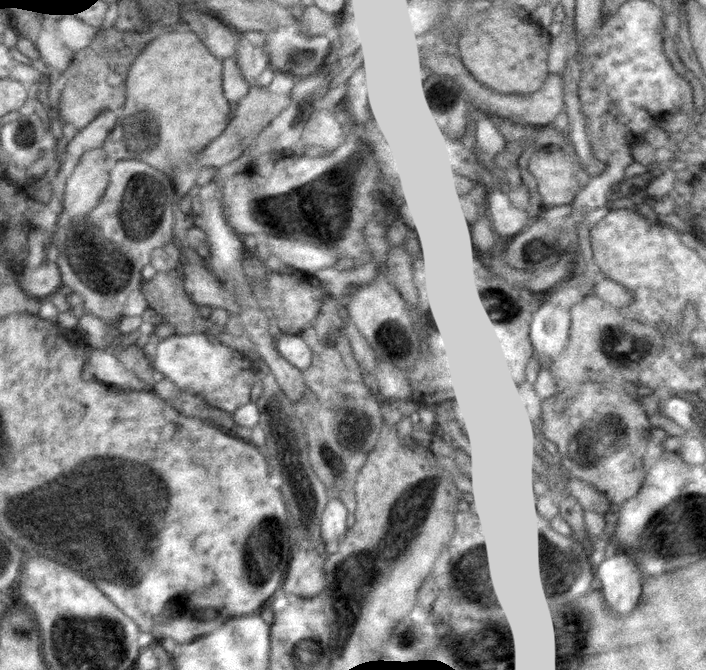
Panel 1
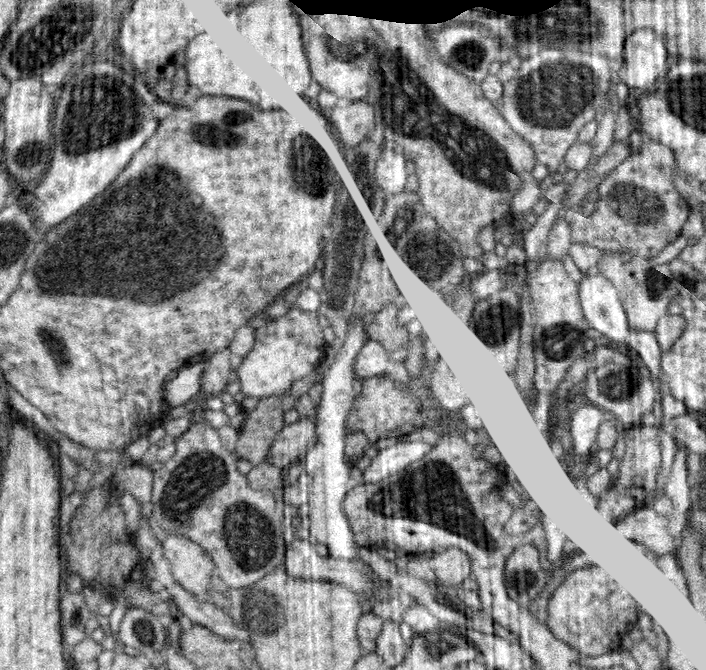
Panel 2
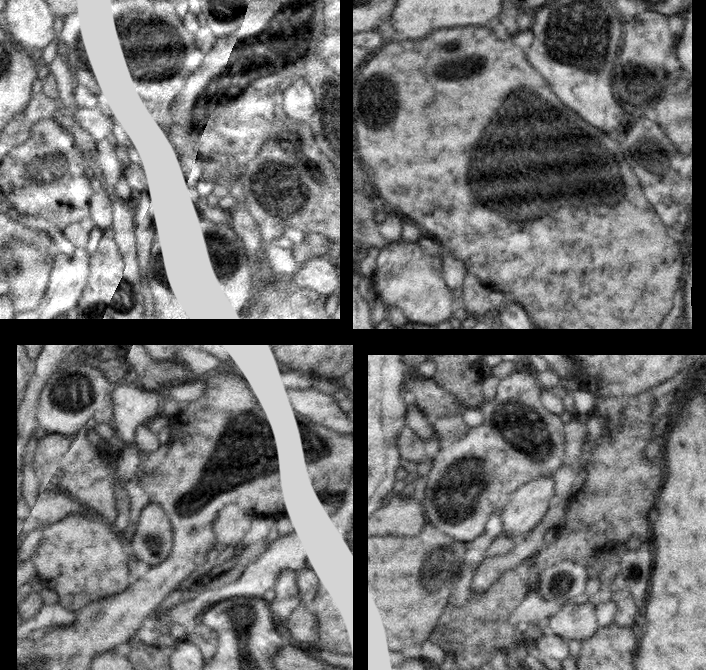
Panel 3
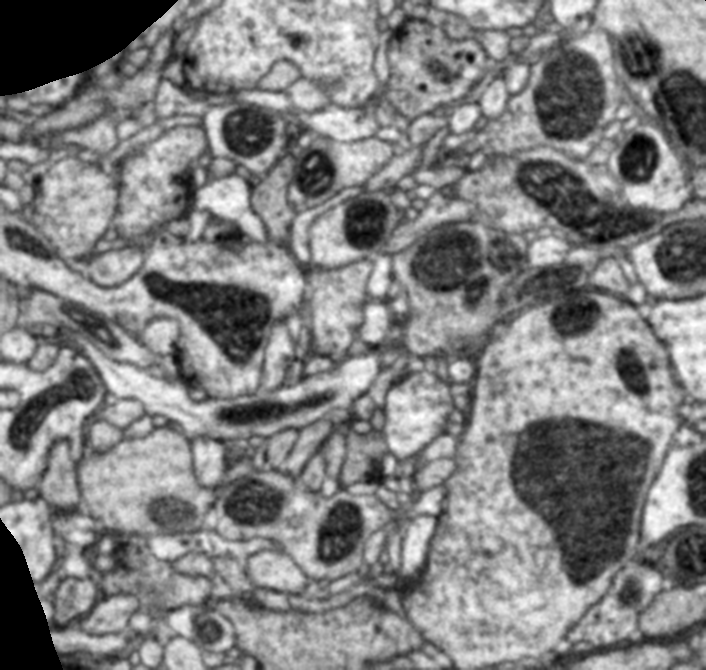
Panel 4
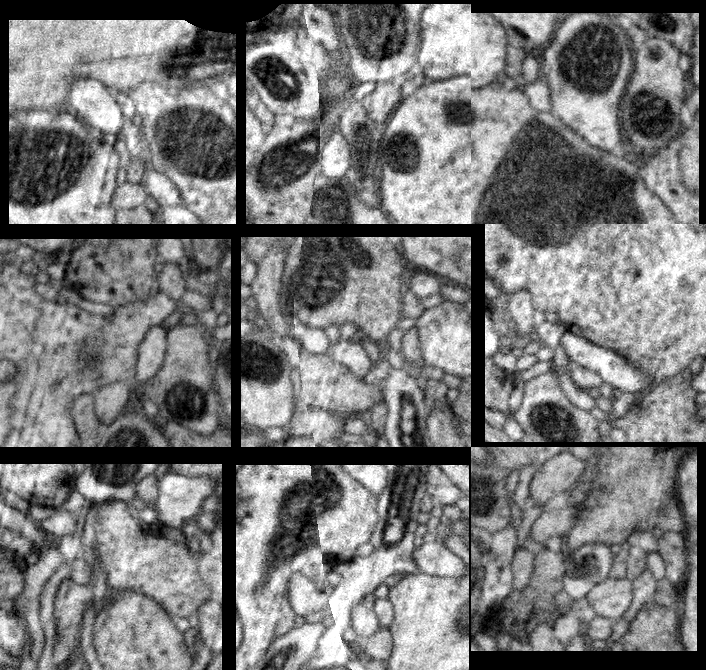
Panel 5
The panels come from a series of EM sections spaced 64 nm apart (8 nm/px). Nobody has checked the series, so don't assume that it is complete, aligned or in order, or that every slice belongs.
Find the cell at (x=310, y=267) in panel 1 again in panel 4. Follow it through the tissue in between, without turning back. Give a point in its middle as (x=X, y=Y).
(x=279, y=352)

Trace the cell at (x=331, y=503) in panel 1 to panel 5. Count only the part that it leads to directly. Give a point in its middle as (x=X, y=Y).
(x=336, y=154)

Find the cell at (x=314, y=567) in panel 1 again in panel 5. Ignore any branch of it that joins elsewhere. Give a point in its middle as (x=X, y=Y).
(x=379, y=103)

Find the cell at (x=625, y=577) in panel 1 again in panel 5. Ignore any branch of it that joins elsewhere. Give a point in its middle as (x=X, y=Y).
(x=93, y=100)

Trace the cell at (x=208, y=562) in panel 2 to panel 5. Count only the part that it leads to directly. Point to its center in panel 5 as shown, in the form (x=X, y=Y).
(x=557, y=475)

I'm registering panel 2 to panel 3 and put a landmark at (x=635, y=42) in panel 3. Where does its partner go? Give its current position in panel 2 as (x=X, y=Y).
(x=36, y=116)

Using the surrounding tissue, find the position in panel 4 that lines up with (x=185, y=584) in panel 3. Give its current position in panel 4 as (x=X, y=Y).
(x=88, y=316)

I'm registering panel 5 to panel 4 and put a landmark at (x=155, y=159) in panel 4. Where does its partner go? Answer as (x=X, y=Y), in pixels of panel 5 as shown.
(x=119, y=556)

